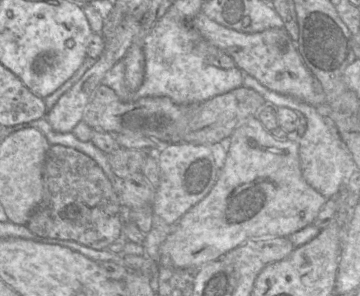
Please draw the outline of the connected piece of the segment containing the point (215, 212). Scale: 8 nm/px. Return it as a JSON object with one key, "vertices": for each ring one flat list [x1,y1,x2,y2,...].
{"vertices":[[257,117,249,118,230,136,223,167,210,192,177,222,170,224,170,233,160,246,160,265,197,270,248,240,288,237,312,224,326,201,327,198,303,178,298,142,291,139,280,141,262,126]]}

